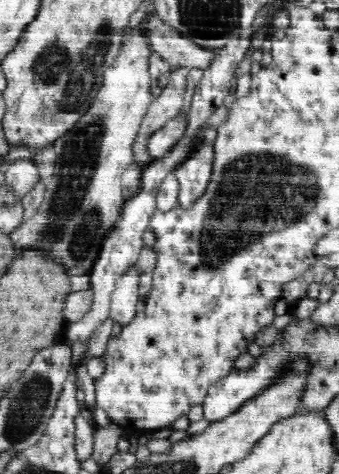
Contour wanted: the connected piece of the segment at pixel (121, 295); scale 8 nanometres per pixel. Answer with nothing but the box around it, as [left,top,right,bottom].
[109,267,140,329]

